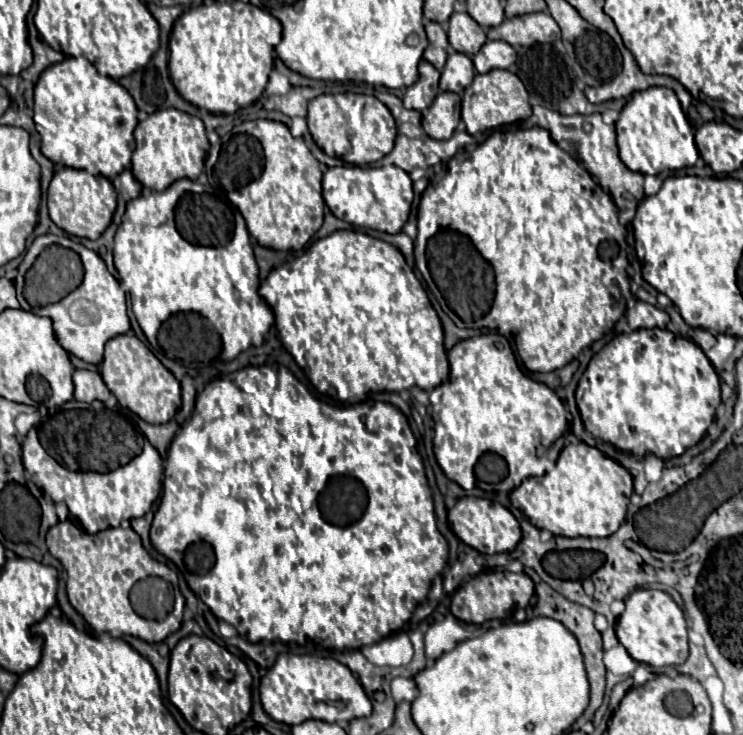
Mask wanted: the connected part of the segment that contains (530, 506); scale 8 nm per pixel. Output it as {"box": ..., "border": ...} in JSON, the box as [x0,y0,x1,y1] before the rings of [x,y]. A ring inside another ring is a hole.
{"box":[510,442,633,538],"border":[[[580,442],[580,444],[564,446],[554,470],[550,470],[542,478],[524,480],[520,488],[512,490],[510,500],[530,518],[530,522],[536,528],[546,528],[556,536],[568,536],[568,538],[576,538],[576,536],[602,538],[602,536],[614,534],[620,528],[633,492],[633,478],[627,469],[618,462],[614,462],[612,458],[604,456],[598,448],[590,448],[584,442]]]}

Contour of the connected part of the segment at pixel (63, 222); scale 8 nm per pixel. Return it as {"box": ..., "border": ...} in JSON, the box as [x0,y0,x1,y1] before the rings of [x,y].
{"box":[47,168,116,238],"border":[[[62,168],[54,174],[47,196],[47,207],[52,222],[78,238],[100,238],[116,210],[116,192],[111,181],[74,168]]]}

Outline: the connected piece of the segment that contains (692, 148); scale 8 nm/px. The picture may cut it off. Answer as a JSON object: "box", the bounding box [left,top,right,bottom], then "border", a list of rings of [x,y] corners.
{"box":[616,88,698,174],"border":[[[648,88],[644,92],[634,92],[632,100],[620,112],[616,122],[620,158],[628,168],[640,174],[660,174],[664,170],[680,170],[694,166],[698,160],[698,148],[694,144],[692,126],[683,111],[674,90],[668,88]]]}

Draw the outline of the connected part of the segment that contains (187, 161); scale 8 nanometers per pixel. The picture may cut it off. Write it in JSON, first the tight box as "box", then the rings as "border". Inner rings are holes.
{"box":[132,108,210,190],"border":[[[166,108],[150,114],[136,126],[134,140],[136,148],[132,154],[132,174],[142,186],[150,190],[166,190],[180,178],[196,180],[204,170],[206,152],[210,148],[202,120],[176,108]]]}

